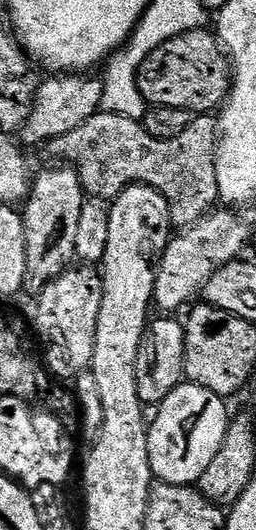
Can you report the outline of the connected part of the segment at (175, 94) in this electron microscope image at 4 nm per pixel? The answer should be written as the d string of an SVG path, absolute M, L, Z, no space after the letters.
M209 29L189 30L170 38L164 44L160 44L144 60L144 64L138 69L138 91L142 93L143 103L150 106L167 106L168 108L184 108L191 112L214 112L226 101L226 95L230 93L232 81L232 67L213 33Z

